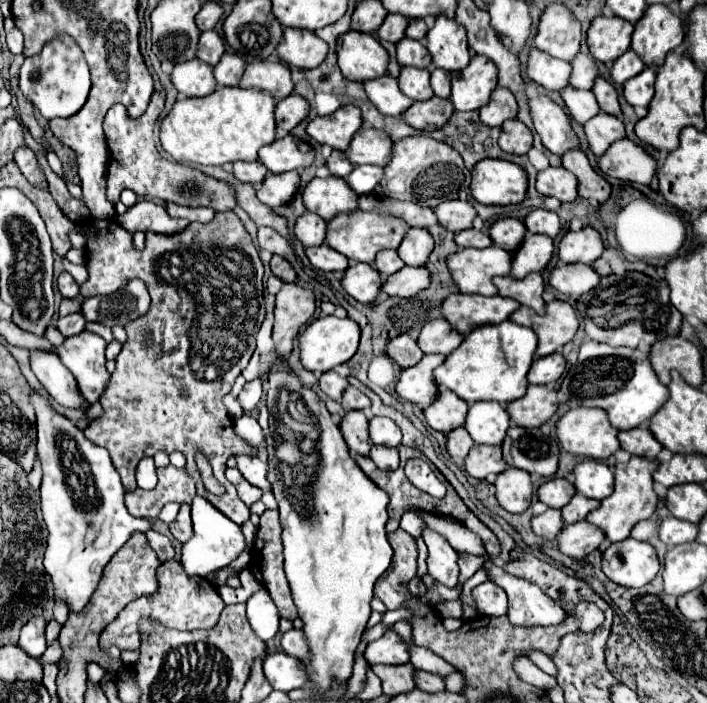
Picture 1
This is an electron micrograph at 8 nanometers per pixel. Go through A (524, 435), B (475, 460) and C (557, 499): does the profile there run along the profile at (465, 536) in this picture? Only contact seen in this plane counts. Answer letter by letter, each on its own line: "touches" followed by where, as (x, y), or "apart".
A: apart
B: apart
C: apart

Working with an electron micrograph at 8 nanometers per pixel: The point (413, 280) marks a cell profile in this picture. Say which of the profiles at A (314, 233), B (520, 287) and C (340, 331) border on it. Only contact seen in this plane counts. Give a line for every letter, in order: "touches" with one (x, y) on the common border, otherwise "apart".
A: apart
B: apart
C: apart

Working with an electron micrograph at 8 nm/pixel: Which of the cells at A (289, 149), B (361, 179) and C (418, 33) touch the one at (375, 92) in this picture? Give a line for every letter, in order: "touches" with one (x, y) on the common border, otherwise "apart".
A: apart
B: apart
C: apart

